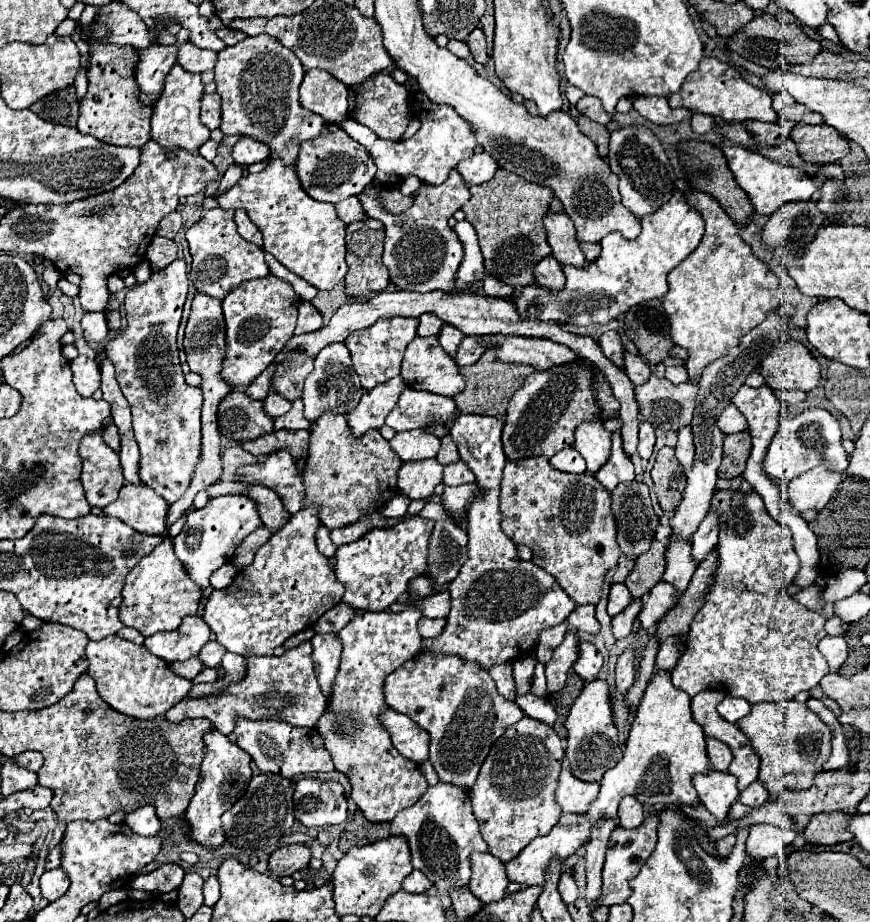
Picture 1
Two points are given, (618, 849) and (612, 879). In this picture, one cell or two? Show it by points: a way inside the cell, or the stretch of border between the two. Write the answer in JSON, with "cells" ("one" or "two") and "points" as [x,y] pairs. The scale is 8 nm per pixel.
{"cells":"one","points":[[616,864]]}

